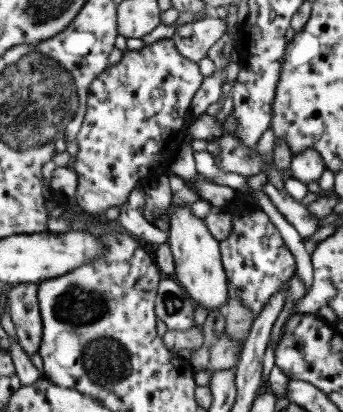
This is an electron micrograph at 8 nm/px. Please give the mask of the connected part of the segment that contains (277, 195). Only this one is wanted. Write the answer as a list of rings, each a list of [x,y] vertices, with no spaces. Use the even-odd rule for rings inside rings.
[[[266,182],[261,189],[269,196],[269,200],[273,202],[273,206],[277,208],[278,212],[295,227],[302,240],[317,232],[320,220],[311,218],[307,207],[295,201],[285,190],[279,190],[269,182]]]

